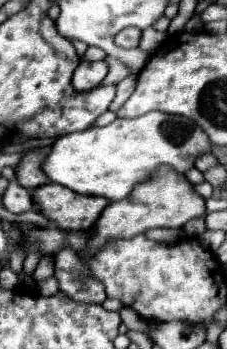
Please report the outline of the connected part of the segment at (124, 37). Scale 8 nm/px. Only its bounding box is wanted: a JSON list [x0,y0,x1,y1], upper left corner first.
[115,28,141,48]

